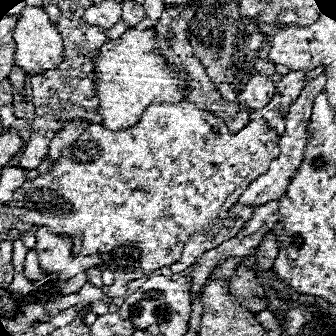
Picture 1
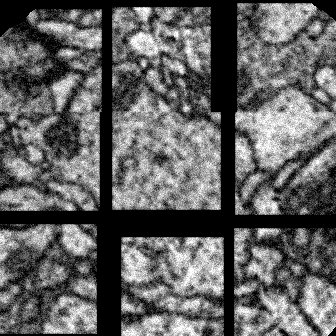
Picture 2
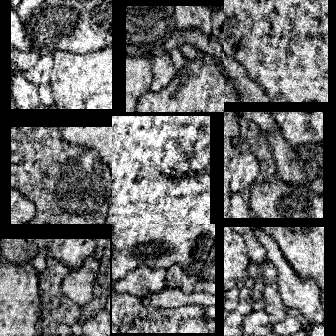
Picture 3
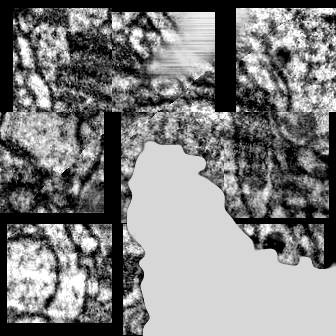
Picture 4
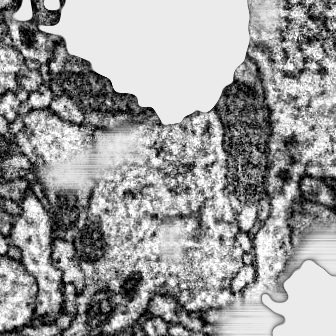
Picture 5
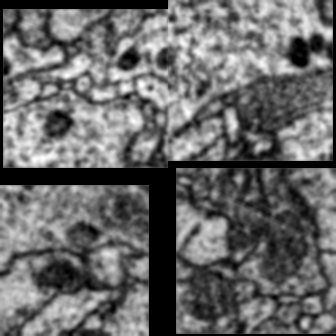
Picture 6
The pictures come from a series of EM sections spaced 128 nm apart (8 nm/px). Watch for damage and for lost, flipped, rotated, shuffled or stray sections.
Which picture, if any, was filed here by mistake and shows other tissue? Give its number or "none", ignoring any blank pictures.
none

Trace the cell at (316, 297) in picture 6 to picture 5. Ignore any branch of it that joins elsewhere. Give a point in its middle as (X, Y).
(41, 99)

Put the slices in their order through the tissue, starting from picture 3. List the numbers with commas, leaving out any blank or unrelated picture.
3, 2, 1, 4, 5, 6

